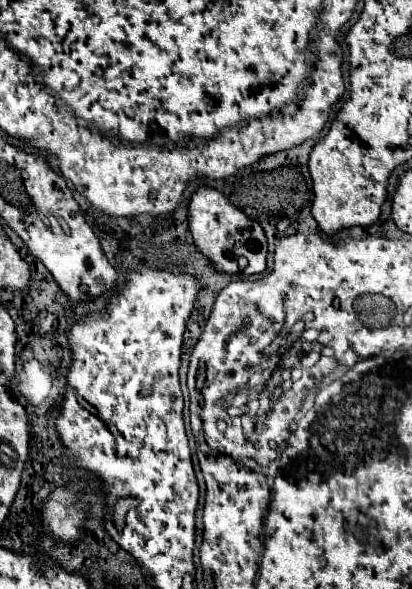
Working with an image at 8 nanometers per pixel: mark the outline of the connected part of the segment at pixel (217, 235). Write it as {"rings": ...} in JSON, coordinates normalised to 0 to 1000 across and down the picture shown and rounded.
{"rings":[[[488,317],[464,345],[459,345],[459,385],[473,409],[473,419],[493,436],[502,436],[527,463],[575,467],[580,436],[600,436],[604,453],[595,453],[595,467],[629,467],[643,460],[648,440],[648,406],[624,375],[609,375],[575,351],[566,351],[532,324]]]}

